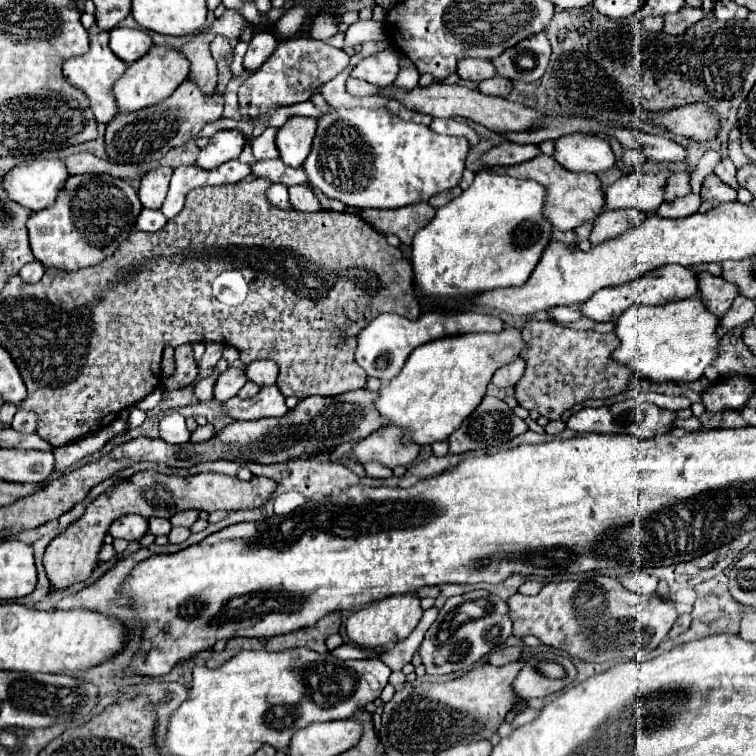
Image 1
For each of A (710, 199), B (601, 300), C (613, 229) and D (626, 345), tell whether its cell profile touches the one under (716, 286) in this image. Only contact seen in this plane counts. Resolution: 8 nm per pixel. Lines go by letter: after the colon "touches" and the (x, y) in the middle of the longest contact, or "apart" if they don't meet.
A: apart
B: touches (697, 282)
C: apart
D: touches (708, 308)

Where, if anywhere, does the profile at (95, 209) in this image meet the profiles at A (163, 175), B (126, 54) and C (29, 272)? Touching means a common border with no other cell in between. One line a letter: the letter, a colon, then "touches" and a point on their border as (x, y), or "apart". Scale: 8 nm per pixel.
A: touches (139, 199)
B: apart
C: touches (41, 262)

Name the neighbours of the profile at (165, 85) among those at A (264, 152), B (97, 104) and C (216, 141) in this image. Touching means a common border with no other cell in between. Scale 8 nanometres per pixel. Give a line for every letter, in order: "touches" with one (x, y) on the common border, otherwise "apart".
A: apart
B: touches (113, 90)
C: apart

